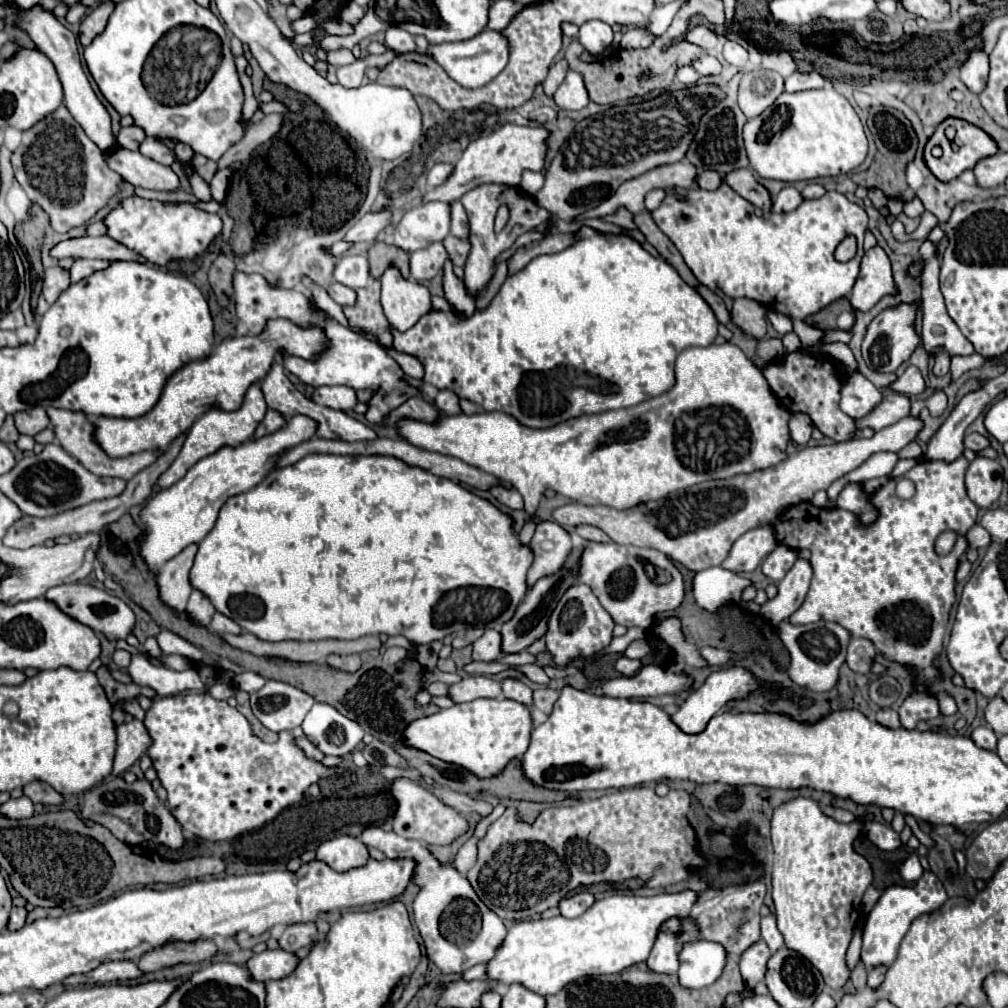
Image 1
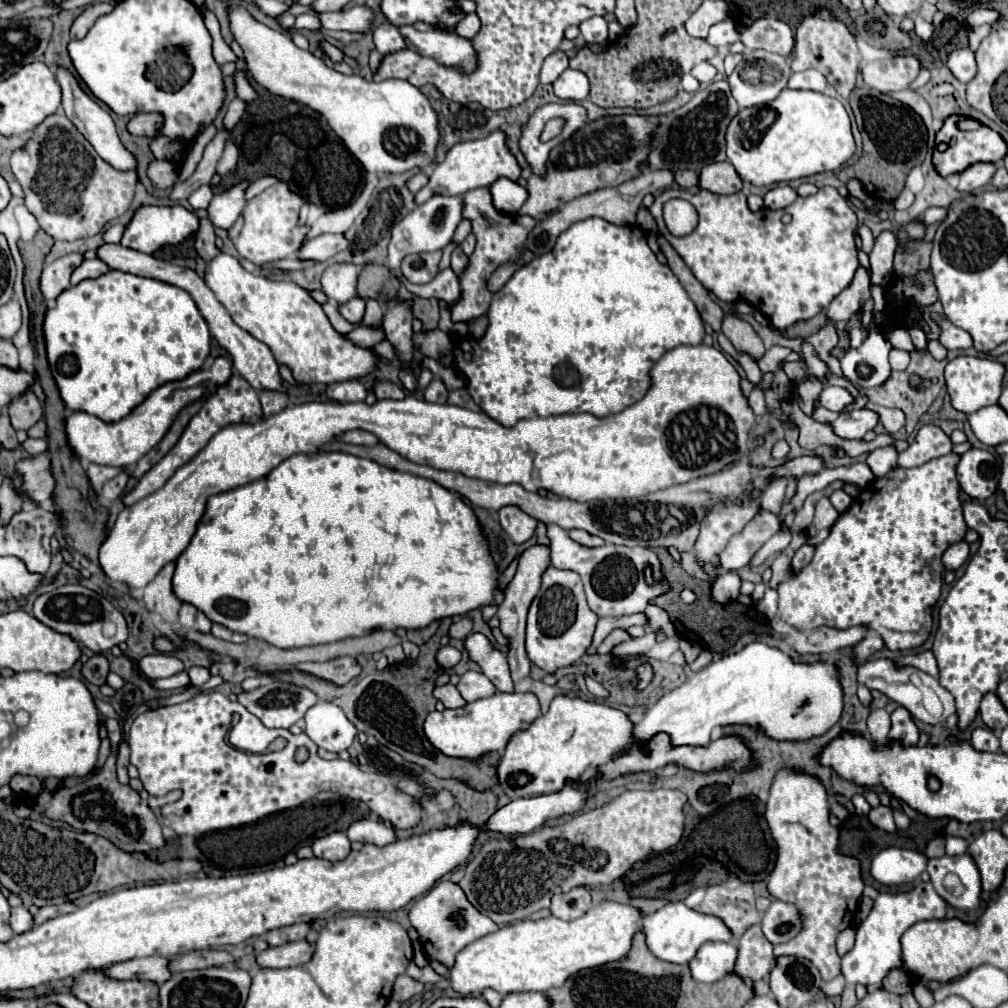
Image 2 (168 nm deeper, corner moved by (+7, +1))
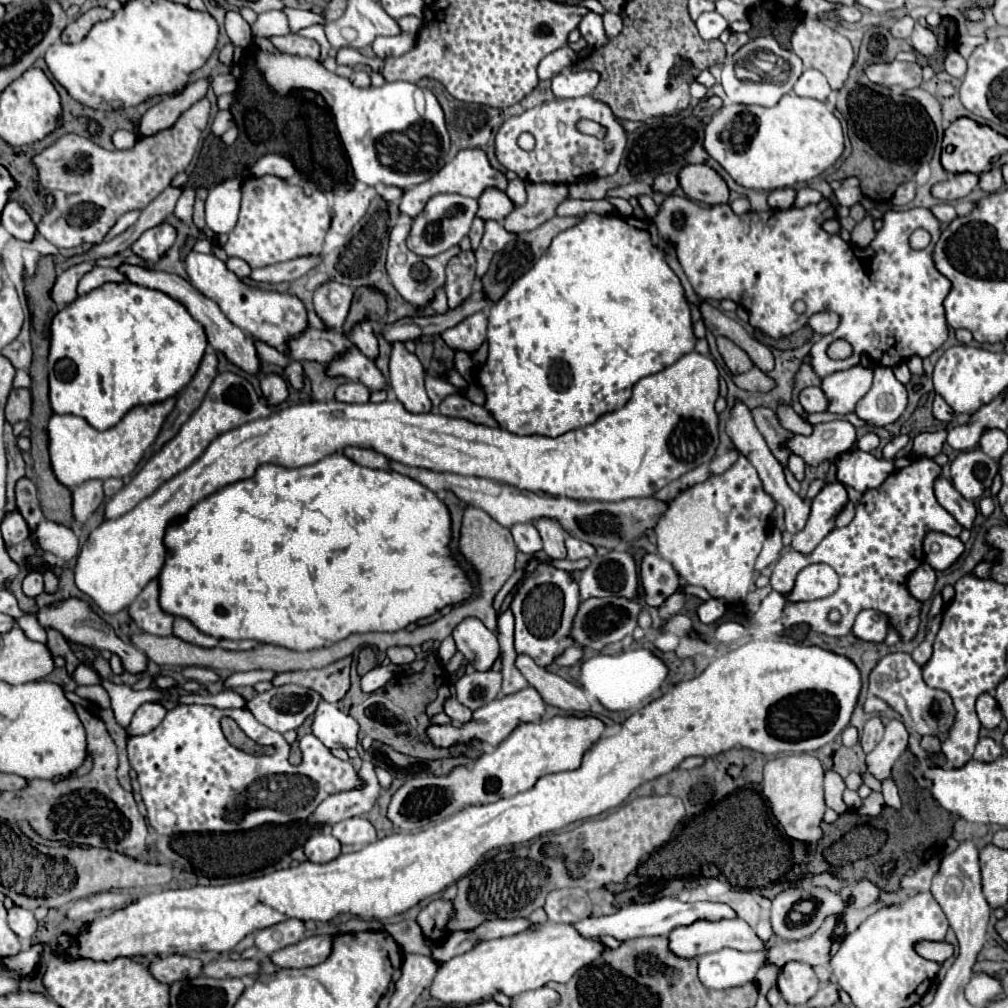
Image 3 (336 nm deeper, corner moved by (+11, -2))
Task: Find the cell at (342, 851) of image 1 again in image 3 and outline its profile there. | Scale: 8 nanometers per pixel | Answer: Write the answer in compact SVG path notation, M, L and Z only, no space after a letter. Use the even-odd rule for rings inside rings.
M316 833L304 843L304 853L312 863L328 863L340 855L340 841L332 835Z

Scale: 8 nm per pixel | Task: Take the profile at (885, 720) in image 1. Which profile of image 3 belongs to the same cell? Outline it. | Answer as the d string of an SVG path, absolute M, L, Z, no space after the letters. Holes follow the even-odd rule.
M880 717L868 719L866 725L864 725L864 731L860 735L860 745L862 745L864 753L870 753L880 743L882 735L884 735L884 723L882 723L882 719Z

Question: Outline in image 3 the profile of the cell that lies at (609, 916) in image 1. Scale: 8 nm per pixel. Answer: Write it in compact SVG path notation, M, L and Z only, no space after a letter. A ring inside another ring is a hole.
M540 923L536 929L528 929L528 933L518 933L512 937L482 941L476 949L458 955L444 963L430 985L430 995L440 999L444 1005L464 1007L482 1003L492 999L496 993L504 993L508 997L516 997L524 991L538 989L548 981L566 983L570 977L584 965L592 963L604 945L596 939L584 939L572 925L560 923Z

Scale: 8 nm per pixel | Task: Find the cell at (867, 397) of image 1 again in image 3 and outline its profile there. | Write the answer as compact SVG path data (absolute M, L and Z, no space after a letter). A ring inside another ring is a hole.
M806 387L798 393L798 401L804 407L806 413L820 413L828 407L828 401L824 401L824 393L820 387Z

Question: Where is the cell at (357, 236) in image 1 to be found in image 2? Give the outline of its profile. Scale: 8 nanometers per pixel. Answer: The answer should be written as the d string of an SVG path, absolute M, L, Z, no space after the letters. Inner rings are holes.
M322 234L318 238L308 240L300 250L298 250L298 258L302 260L316 260L316 262L324 262L332 256L336 256L338 252L348 248L348 240L344 234Z

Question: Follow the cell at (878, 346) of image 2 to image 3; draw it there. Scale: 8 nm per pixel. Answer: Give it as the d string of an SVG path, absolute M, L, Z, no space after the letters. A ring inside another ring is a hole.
M856 365L846 371L836 371L822 379L820 389L828 399L828 411L836 415L852 413L856 403L872 387L872 367Z

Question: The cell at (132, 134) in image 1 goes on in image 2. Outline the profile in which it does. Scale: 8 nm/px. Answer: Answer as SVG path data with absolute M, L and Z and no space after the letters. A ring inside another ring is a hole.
M136 114L130 122L128 122L128 132L134 136L156 136L156 130L160 128L160 114Z

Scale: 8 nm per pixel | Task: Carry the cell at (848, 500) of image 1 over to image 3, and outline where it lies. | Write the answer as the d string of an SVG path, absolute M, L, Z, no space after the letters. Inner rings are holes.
M826 483L820 493L810 503L810 517L806 527L794 535L792 547L800 553L810 553L822 539L828 535L834 525L836 517L848 503L848 491L842 483Z

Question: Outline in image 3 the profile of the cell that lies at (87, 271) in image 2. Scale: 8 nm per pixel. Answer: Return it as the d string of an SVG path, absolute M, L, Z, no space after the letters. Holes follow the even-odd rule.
M94 267L90 273L86 273L78 285L78 295L86 295L92 289L102 287L104 283L126 283L128 277L124 273L120 273L118 269L110 269L110 267Z

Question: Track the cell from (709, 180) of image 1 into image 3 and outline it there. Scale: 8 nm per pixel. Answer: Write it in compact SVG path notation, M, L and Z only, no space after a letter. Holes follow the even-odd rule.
M658 175L652 183L652 191L658 191L658 193L664 193L664 195L670 195L674 189L678 187L678 177L676 175Z

